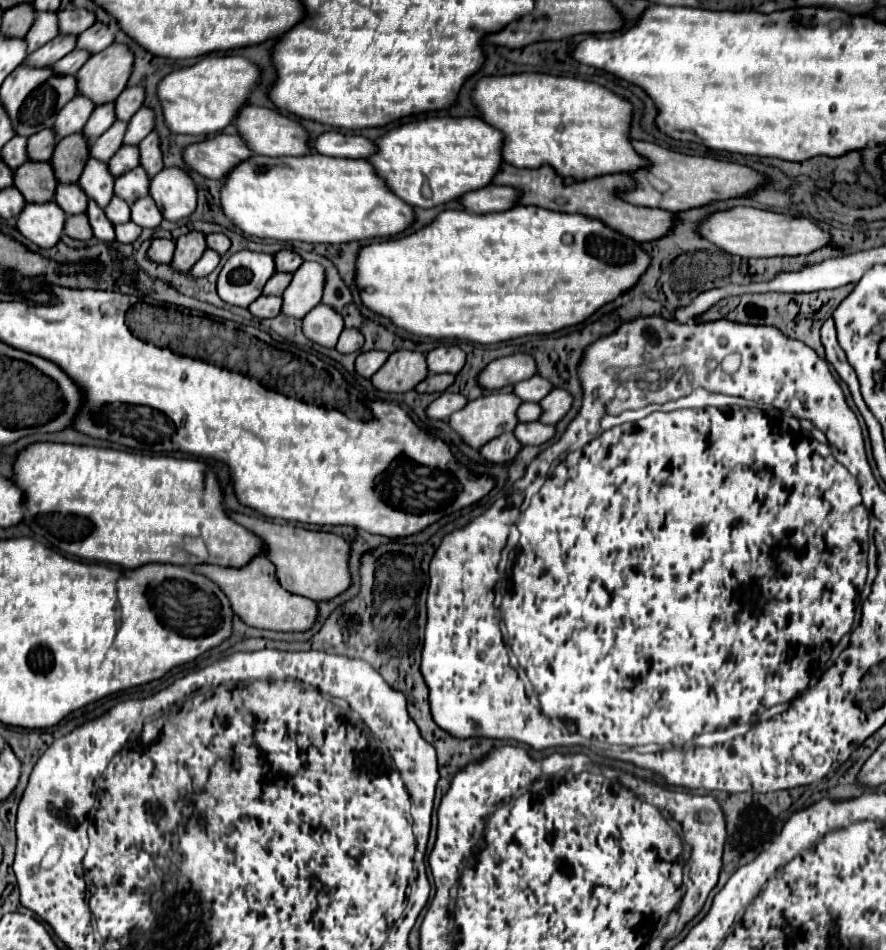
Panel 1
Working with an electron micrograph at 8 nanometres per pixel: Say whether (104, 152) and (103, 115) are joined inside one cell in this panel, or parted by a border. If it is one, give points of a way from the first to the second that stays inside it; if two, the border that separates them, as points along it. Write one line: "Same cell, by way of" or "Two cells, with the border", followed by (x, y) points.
Two cells, with the border (89, 142), (97, 140), (116, 121)

